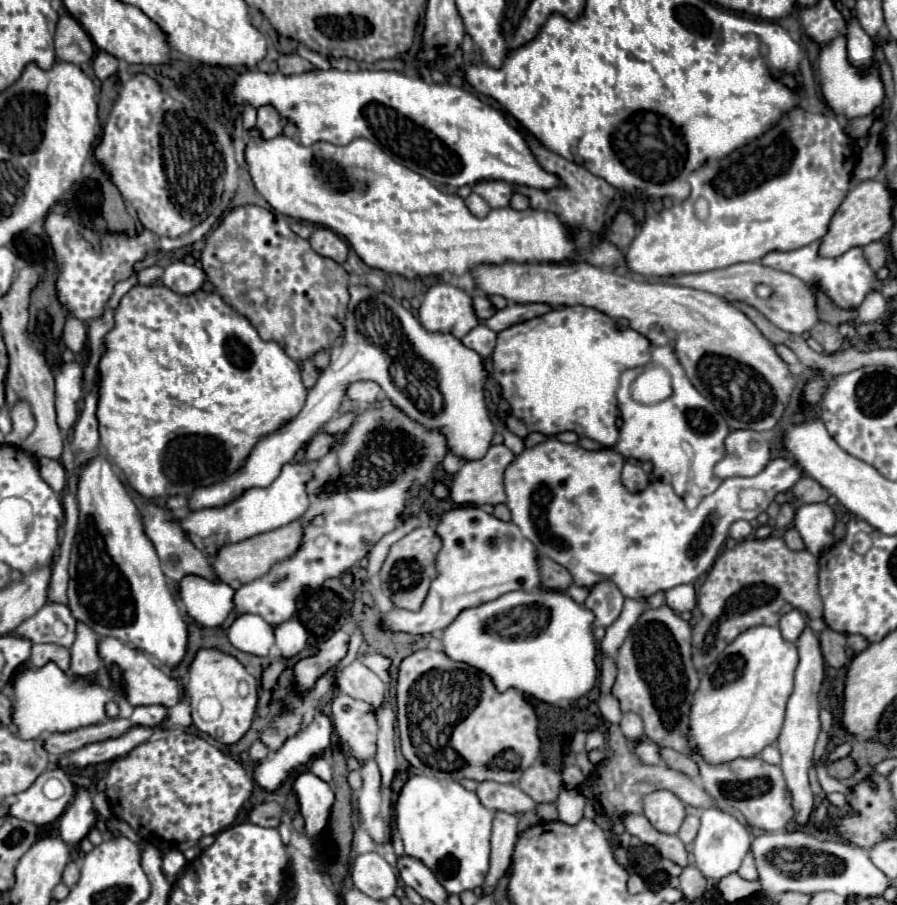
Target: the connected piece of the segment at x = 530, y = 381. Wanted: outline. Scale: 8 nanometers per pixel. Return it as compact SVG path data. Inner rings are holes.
M575 305L561 307L547 315L511 325L497 333L493 349L493 375L497 373L499 385L505 391L507 401L517 419L529 423L529 431L541 431L555 435L565 429L573 429L579 437L589 437L603 447L613 447L619 439L617 429L617 389L623 371L645 367L649 363L649 339L633 329L619 329L615 321L591 307Z

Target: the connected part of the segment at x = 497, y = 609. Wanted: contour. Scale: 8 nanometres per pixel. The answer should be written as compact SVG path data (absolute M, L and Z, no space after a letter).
M511 591L495 601L483 603L479 607L463 609L451 625L447 625L439 639L443 645L443 653L451 661L461 661L467 665L473 665L475 669L481 669L487 673L499 693L513 687L527 695L537 697L545 703L557 703L561 699L579 699L587 695L597 679L597 641L591 633L593 625L593 613L589 613L583 605L575 603L567 593L563 591Z

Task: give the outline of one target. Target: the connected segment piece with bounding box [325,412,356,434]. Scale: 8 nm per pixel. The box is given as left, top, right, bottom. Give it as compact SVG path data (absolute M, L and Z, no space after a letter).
M354 412L346 413L327 424L325 431L327 433L338 433L348 429L354 422L356 414Z

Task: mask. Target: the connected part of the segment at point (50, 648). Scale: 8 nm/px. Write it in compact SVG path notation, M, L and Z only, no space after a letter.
M39 643L39 645L33 645L31 649L31 657L29 661L35 665L35 667L41 667L45 665L45 661L57 661L57 665L61 665L61 669L69 669L69 649L67 647L61 647L61 645L53 645L53 643Z

